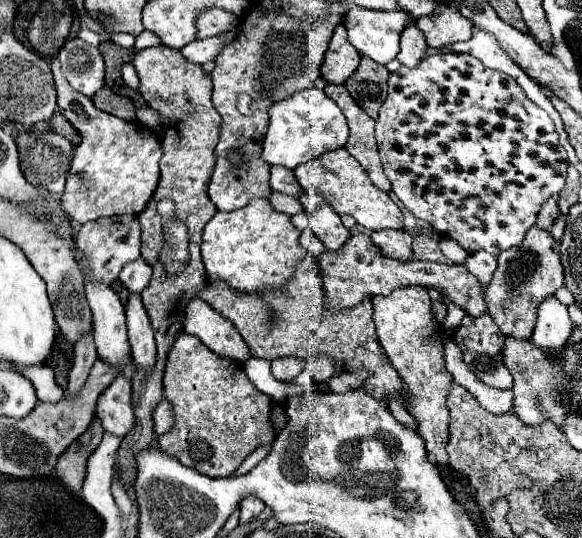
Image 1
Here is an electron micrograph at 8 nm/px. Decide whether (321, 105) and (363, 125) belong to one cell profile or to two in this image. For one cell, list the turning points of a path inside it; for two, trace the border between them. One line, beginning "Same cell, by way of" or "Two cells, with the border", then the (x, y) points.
Two cells, with the border (324, 90), (324, 93), (338, 105), (342, 110), (343, 116), (347, 119), (349, 137), (344, 147)

